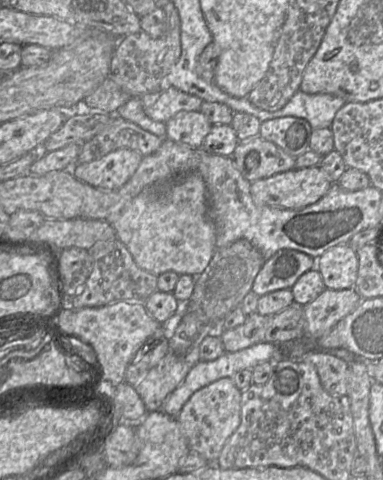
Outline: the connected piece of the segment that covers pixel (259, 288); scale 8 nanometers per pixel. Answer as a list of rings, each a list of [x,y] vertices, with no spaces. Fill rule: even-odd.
[[[280,250],[266,260],[252,290],[259,297],[280,289],[291,289],[305,272],[315,268],[316,259],[295,250]]]

